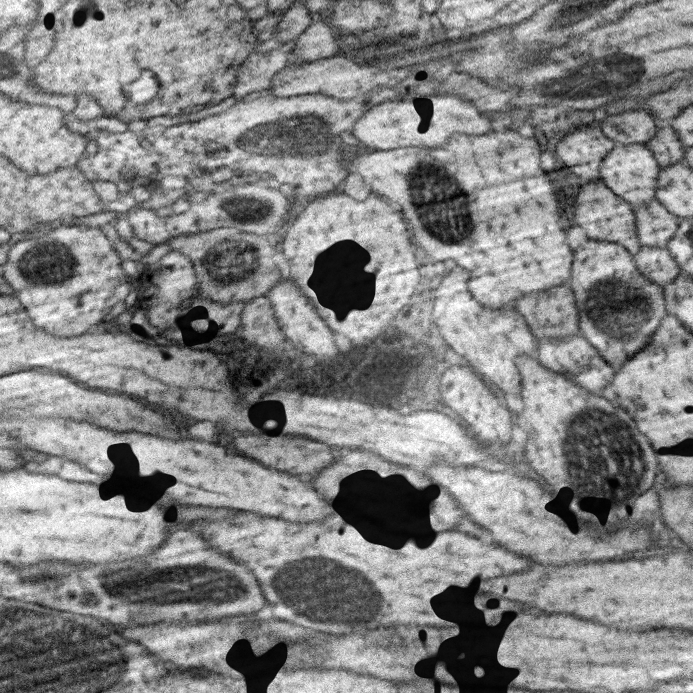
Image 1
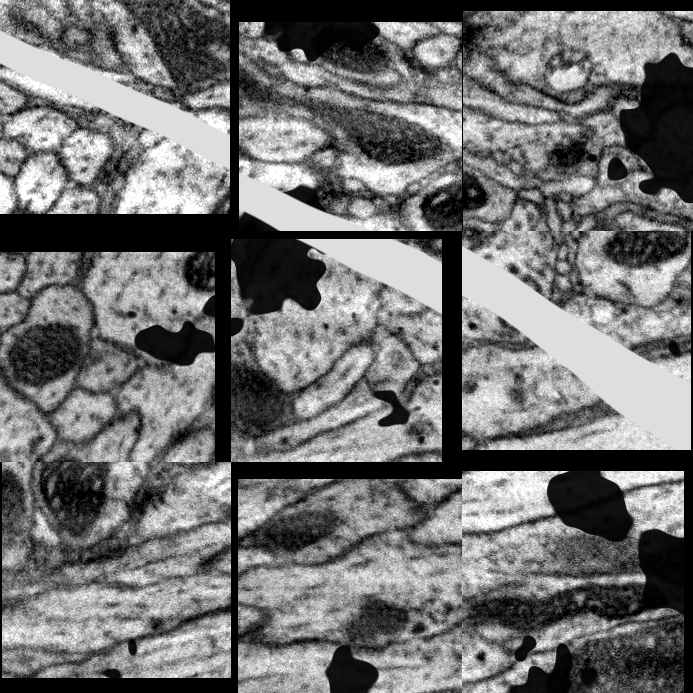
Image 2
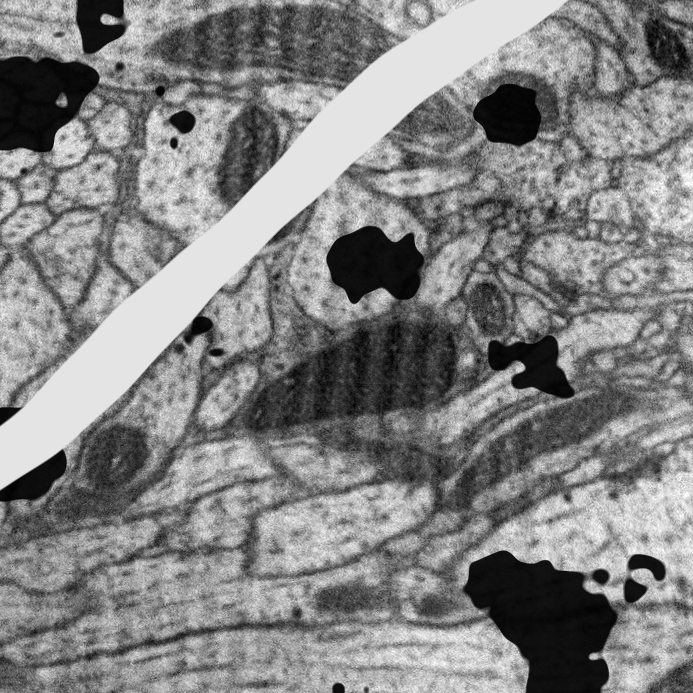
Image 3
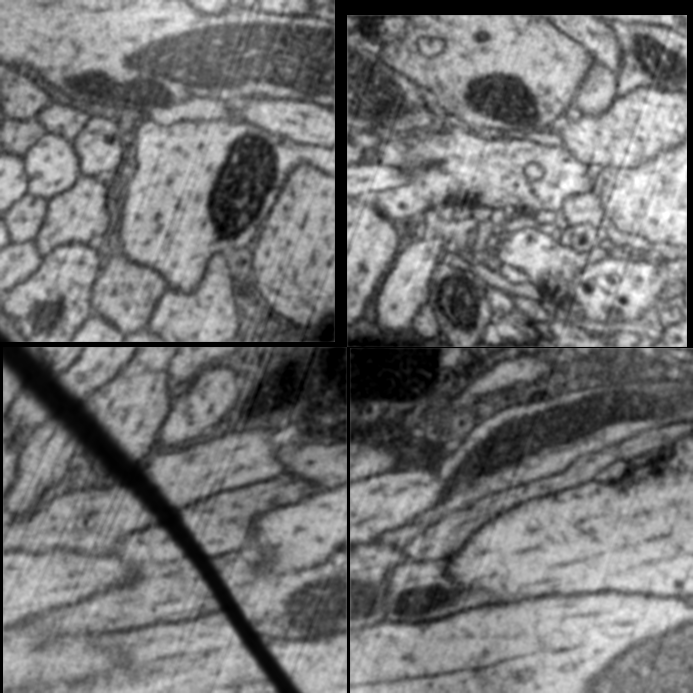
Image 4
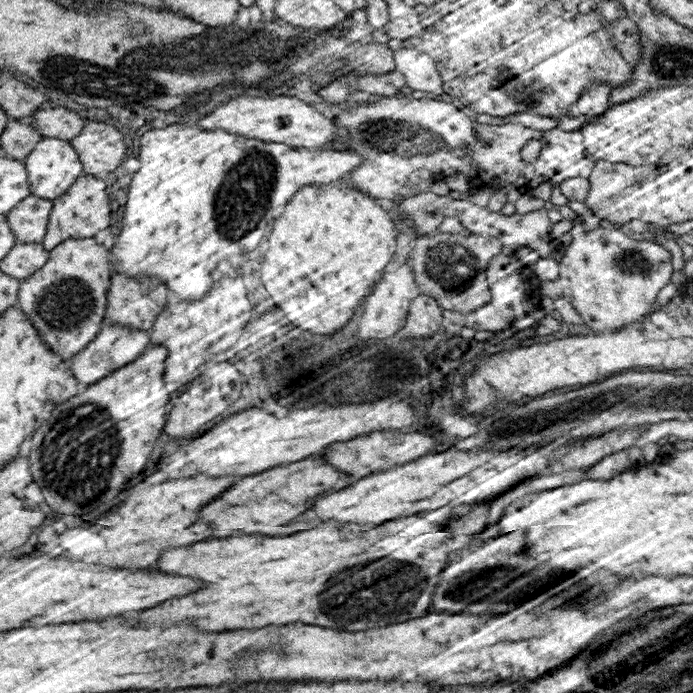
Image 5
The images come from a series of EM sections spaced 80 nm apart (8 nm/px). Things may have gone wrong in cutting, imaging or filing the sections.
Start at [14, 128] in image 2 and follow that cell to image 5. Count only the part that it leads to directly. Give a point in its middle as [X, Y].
[61, 123]

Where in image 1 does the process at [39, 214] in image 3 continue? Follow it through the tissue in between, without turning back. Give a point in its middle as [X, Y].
[656, 265]

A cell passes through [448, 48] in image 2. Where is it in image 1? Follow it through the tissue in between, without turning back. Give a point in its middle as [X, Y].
[296, 18]

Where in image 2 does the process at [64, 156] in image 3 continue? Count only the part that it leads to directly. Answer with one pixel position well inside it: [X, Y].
[43, 179]

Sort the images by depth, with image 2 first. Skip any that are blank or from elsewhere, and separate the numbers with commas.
2, 1, 5, 4, 3

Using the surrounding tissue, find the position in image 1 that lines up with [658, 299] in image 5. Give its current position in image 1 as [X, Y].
[21, 299]

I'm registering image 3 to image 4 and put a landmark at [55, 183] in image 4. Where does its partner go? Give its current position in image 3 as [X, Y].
[64, 160]

